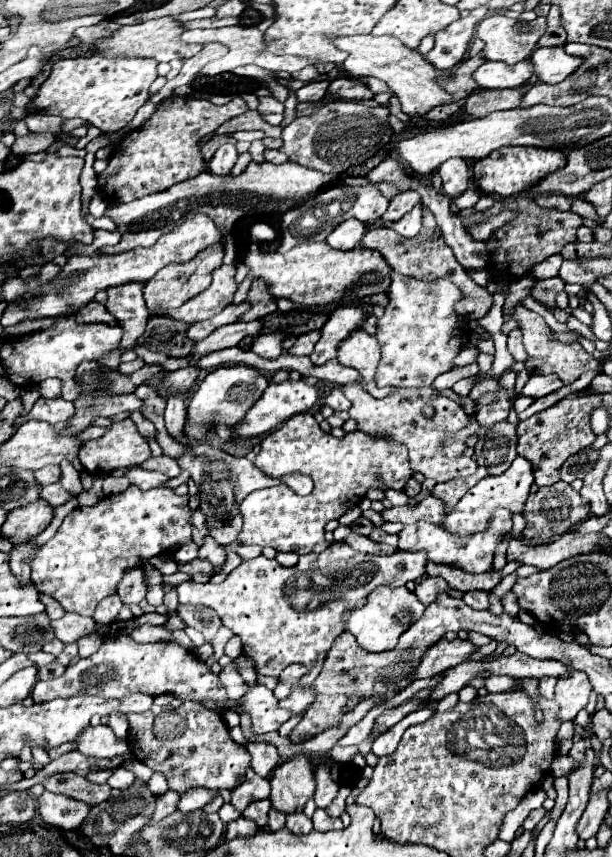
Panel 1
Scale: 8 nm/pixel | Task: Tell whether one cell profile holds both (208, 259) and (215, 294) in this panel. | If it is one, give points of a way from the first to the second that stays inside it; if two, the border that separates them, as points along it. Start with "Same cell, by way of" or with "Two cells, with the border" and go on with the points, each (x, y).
Two cells, with the border (156, 315), (159, 310), (168, 310), (182, 306), (194, 295), (198, 295), (198, 293), (207, 289), (212, 282), (213, 272), (223, 264)

